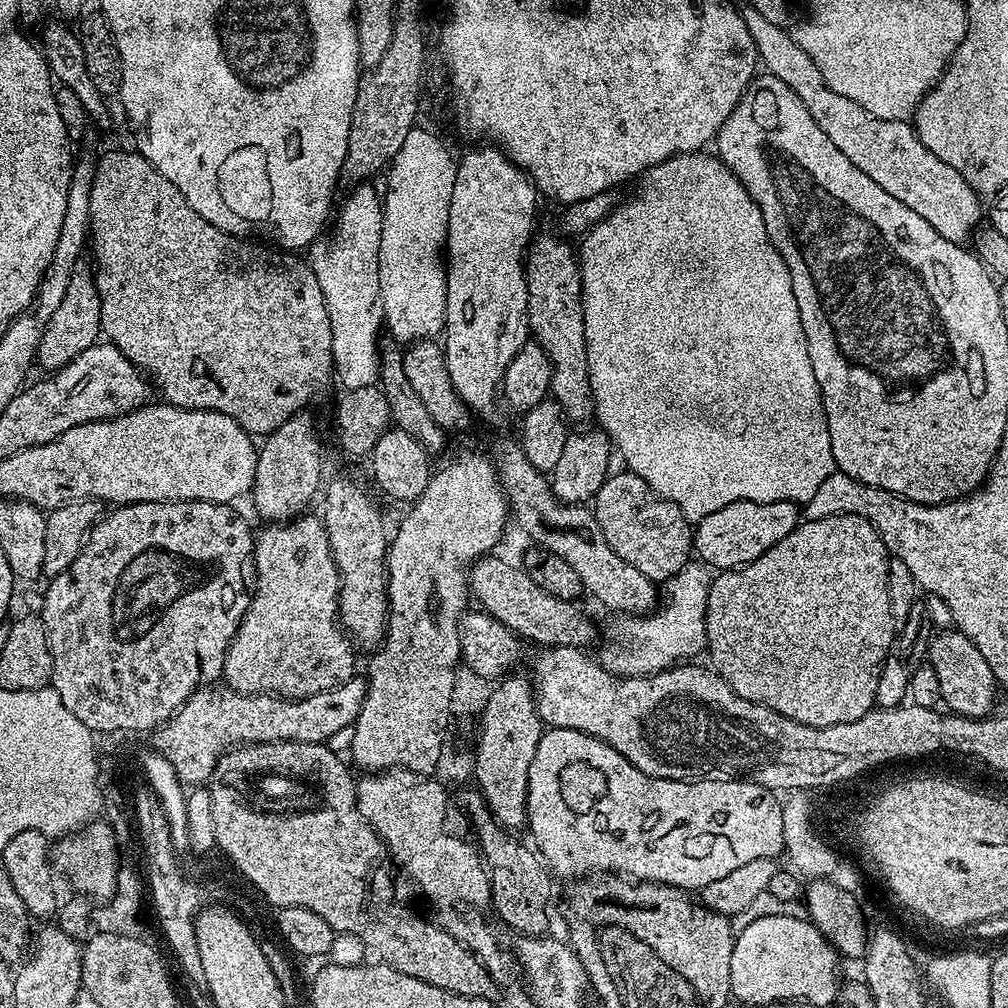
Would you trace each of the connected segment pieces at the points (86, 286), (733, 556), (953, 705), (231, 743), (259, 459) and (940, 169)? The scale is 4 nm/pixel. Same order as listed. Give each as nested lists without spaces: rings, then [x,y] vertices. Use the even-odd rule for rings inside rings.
[[[84,262],[76,263],[70,274],[70,283],[66,285],[66,294],[58,305],[58,310],[46,322],[42,342],[36,351],[35,363],[41,364],[45,373],[51,374],[65,368],[82,350],[101,339],[100,319],[102,318],[102,302],[98,298],[98,286],[91,267]]]
[[[730,502],[730,506],[706,514],[695,525],[694,552],[709,569],[740,568],[754,562],[754,558],[762,558],[770,546],[778,546],[801,520],[801,509],[790,502]]]
[[[959,630],[937,631],[928,648],[927,663],[932,665],[934,674],[938,674],[940,699],[949,713],[984,718],[993,711],[992,703],[996,700],[998,685],[986,658],[982,658],[978,646],[974,646],[970,638],[963,636]]]
[[[353,674],[349,680],[330,690],[322,690],[318,694],[299,698],[285,698],[275,694],[245,694],[227,686],[205,686],[199,688],[165,724],[155,729],[154,748],[159,755],[170,762],[181,784],[200,786],[205,783],[203,780],[213,779],[212,771],[217,771],[223,756],[240,745],[278,743],[280,740],[326,744],[338,730],[356,723],[367,693],[368,681],[360,674]]]
[[[308,414],[294,415],[263,437],[256,454],[256,480],[252,483],[250,501],[264,522],[287,522],[305,515],[304,507],[315,496],[317,499],[321,488],[316,424]]]
[[[747,4],[741,5],[739,9],[740,17],[746,22],[746,30],[750,30],[750,38],[754,38],[756,55],[763,71],[774,78],[782,78],[782,82],[786,82],[790,90],[794,90],[798,98],[806,102],[806,110],[810,110],[814,122],[822,126],[826,138],[830,138],[830,142],[834,142],[834,146],[838,146],[838,150],[842,150],[842,154],[846,154],[846,158],[850,158],[850,162],[854,162],[854,166],[858,166],[862,174],[874,178],[874,182],[878,182],[878,186],[882,186],[886,194],[891,194],[892,197],[898,198],[898,202],[910,206],[914,214],[922,214],[922,218],[926,218],[926,222],[930,222],[930,226],[934,226],[934,230],[938,230],[942,238],[955,244],[964,244],[973,239],[981,223],[980,216],[982,220],[981,197],[968,185],[966,178],[962,178],[962,174],[954,170],[954,166],[946,166],[942,158],[934,158],[934,154],[930,154],[930,150],[922,146],[922,142],[916,137],[915,127],[908,120],[883,120],[862,110],[858,102],[850,102],[850,98],[842,98],[842,94],[826,86],[818,66],[814,66],[810,54],[806,54],[796,45],[796,37],[789,29],[787,32],[787,27],[766,22],[766,18],[759,14],[758,10],[754,10]]]

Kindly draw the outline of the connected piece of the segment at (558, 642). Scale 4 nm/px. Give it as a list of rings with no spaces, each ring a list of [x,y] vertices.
[[[489,554],[479,558],[469,569],[469,593],[480,602],[479,607],[488,615],[502,622],[523,641],[530,640],[542,648],[587,649],[595,636],[593,624],[577,610],[573,601],[550,595],[521,565],[516,565]]]

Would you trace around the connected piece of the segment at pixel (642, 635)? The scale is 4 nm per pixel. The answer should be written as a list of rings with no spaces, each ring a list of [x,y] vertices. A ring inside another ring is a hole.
[[[689,562],[671,580],[667,581],[668,597],[651,614],[635,618],[624,618],[616,628],[616,642],[608,644],[604,653],[598,656],[606,671],[619,677],[652,676],[655,672],[666,672],[681,662],[691,661],[699,652],[705,651],[706,602],[710,572],[703,563]],[[664,604],[664,605],[663,605]]]

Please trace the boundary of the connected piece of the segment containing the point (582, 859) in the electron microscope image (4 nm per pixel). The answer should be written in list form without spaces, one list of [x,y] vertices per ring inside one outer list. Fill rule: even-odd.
[[[548,728],[543,733],[538,742],[538,750],[534,750],[534,762],[530,762],[530,778],[528,779],[528,822],[527,827],[532,828],[531,843],[538,849],[539,855],[550,865],[551,871],[557,877],[560,876],[576,876],[572,878],[588,878],[597,872],[600,874],[607,873],[609,870],[620,870],[616,868],[628,868],[627,875],[635,878],[640,882],[651,882],[654,884],[669,884],[675,888],[682,888],[685,890],[703,890],[706,886],[710,886],[710,882],[716,881],[718,878],[723,878],[725,874],[730,874],[734,870],[738,870],[738,866],[746,866],[746,862],[754,862],[754,858],[766,858],[771,860],[779,857],[785,851],[783,842],[783,824],[782,824],[782,810],[780,809],[780,801],[775,791],[763,788],[757,784],[752,783],[751,780],[667,780],[666,778],[654,778],[639,772],[629,760],[622,754],[618,754],[618,750],[614,750],[609,744],[604,741],[596,739],[594,736],[588,736],[584,732],[578,730],[570,730],[569,728]]]

